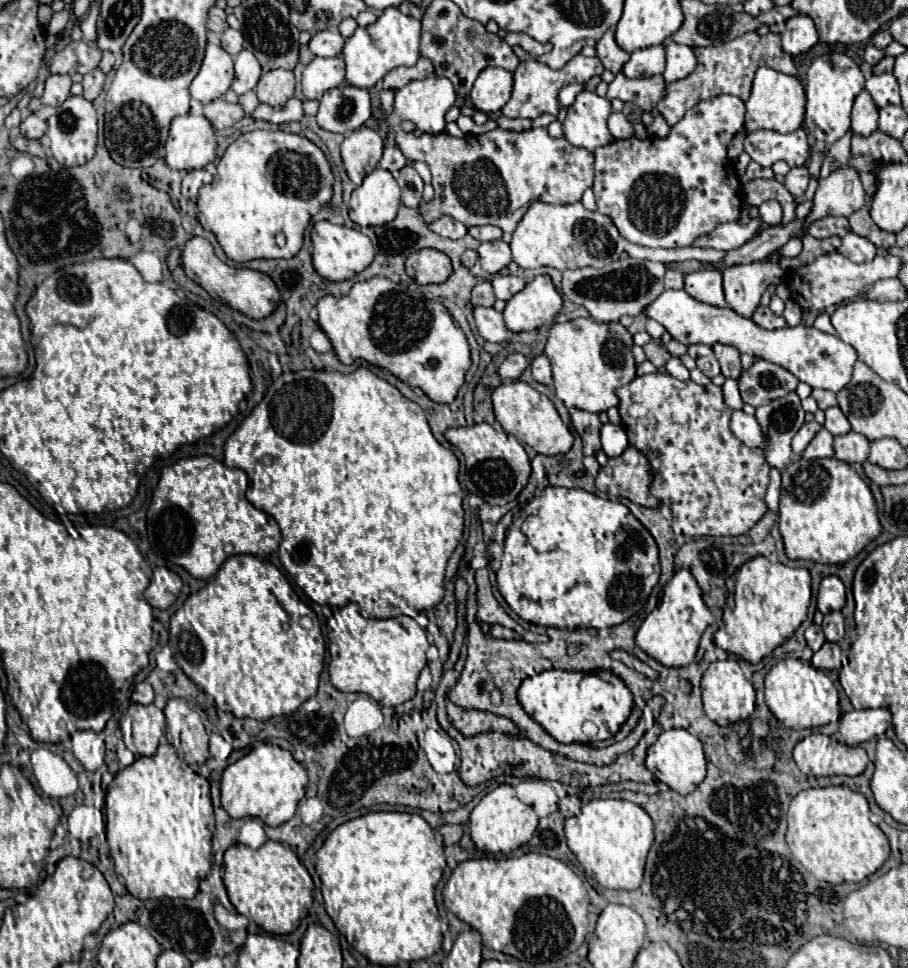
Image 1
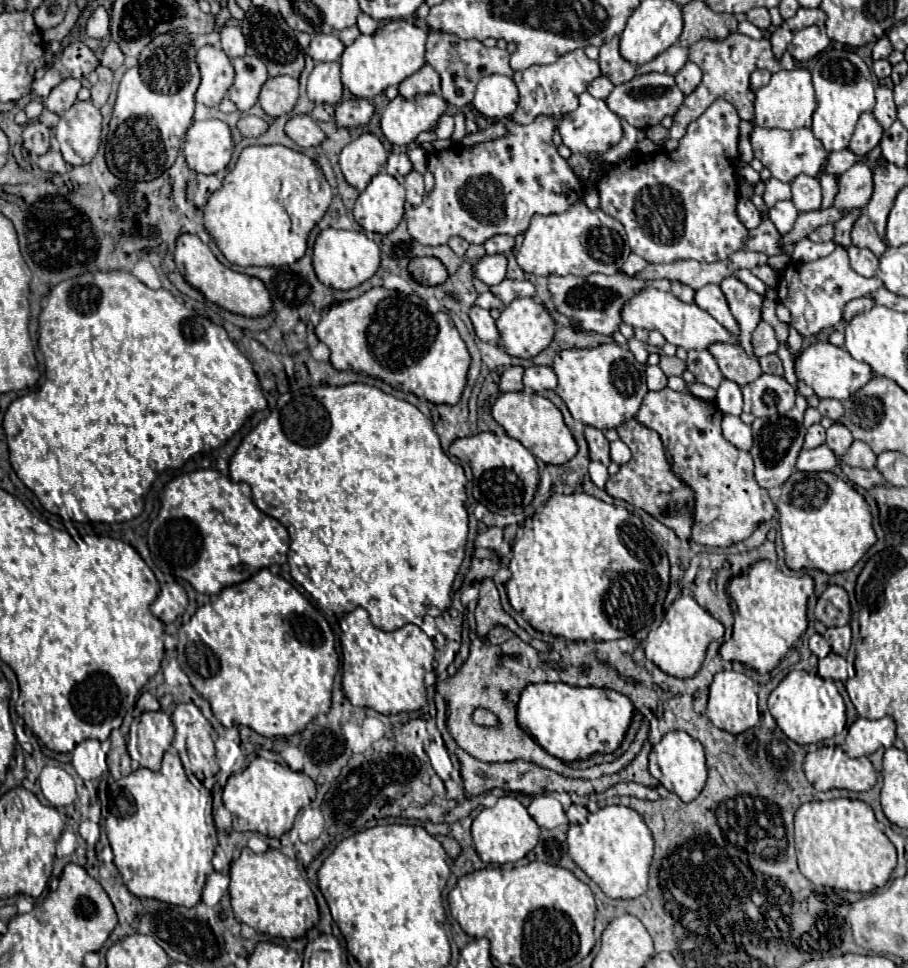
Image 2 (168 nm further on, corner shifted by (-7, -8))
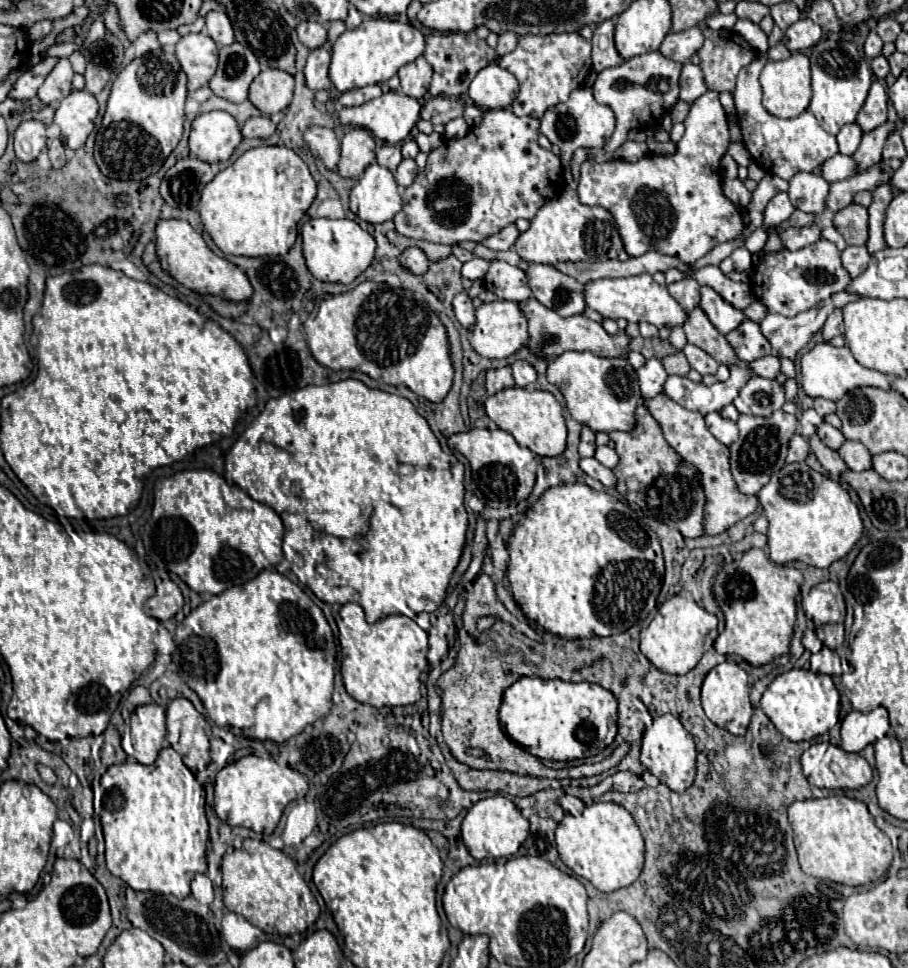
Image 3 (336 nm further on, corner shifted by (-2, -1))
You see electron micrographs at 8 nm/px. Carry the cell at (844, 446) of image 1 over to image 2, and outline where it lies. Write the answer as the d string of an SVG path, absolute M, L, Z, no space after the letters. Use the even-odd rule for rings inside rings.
M855 440L851 444L851 448L841 456L843 464L867 468L867 470L871 470L875 466L875 460L877 460L877 456L873 454L873 450L865 442L861 442L861 440Z

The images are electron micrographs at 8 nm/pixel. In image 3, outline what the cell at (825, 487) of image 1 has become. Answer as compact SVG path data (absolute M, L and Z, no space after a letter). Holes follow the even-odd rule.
M790 463L758 491L760 507L768 519L770 559L778 565L804 561L812 567L830 567L862 537L862 519L840 483L812 471L806 463Z

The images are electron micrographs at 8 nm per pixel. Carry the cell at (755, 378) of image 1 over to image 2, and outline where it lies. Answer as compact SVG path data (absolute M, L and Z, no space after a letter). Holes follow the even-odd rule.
M761 374L757 380L749 382L743 388L745 406L743 412L751 412L753 416L769 418L775 412L783 414L795 406L795 390L783 378L775 374Z

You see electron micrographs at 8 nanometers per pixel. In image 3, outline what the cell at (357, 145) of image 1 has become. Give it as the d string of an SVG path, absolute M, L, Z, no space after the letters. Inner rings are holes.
M362 127L350 129L344 135L340 147L342 147L342 157L338 163L338 173L342 177L348 179L360 177L362 171L376 159L376 143L372 135Z

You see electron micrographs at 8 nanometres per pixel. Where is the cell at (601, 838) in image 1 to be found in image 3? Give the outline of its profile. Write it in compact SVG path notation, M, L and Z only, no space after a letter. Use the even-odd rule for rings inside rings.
M592 803L580 817L566 813L556 829L556 849L566 867L604 893L632 885L644 865L644 839L640 829L632 815L614 803Z

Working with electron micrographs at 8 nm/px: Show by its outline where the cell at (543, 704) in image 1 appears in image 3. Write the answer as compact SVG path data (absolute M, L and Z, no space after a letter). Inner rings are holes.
M520 677L504 691L498 719L502 731L530 755L552 761L574 761L594 757L614 741L618 719L616 705L616 697L594 683ZM580 709L588 709L590 715L582 719Z

